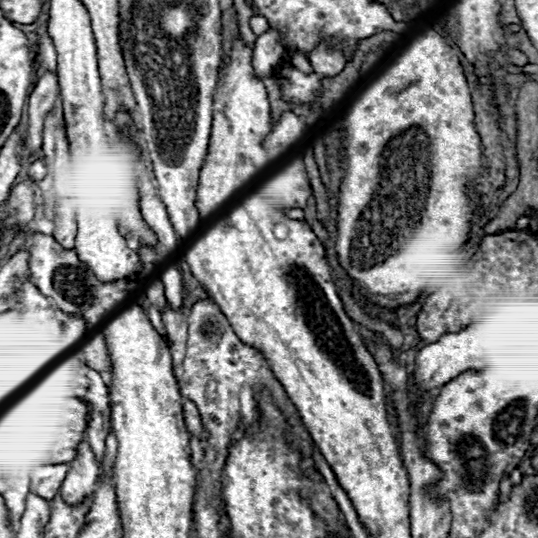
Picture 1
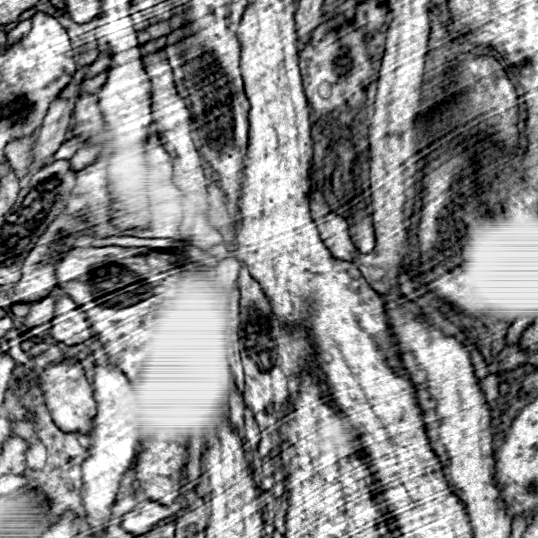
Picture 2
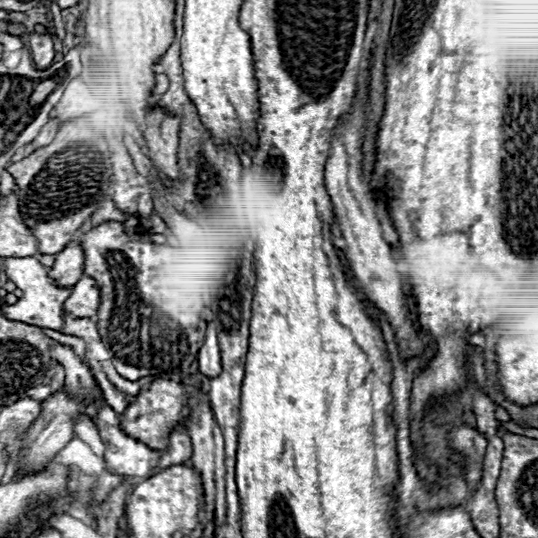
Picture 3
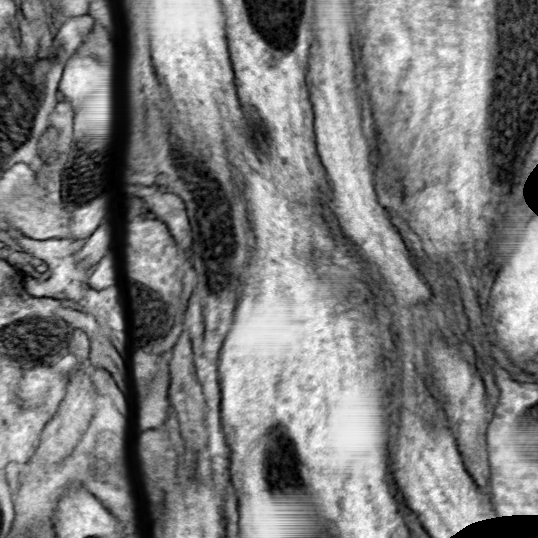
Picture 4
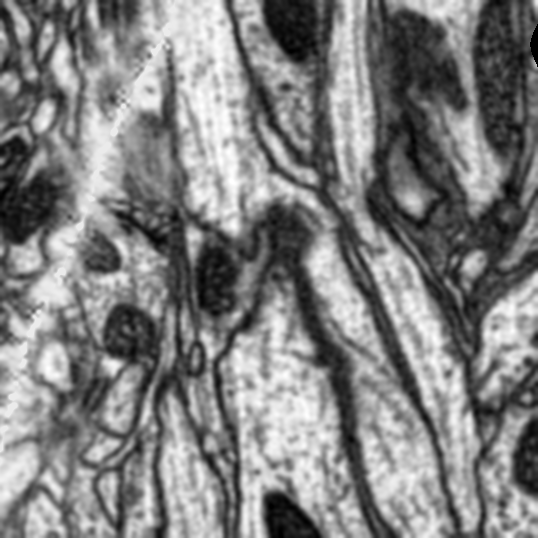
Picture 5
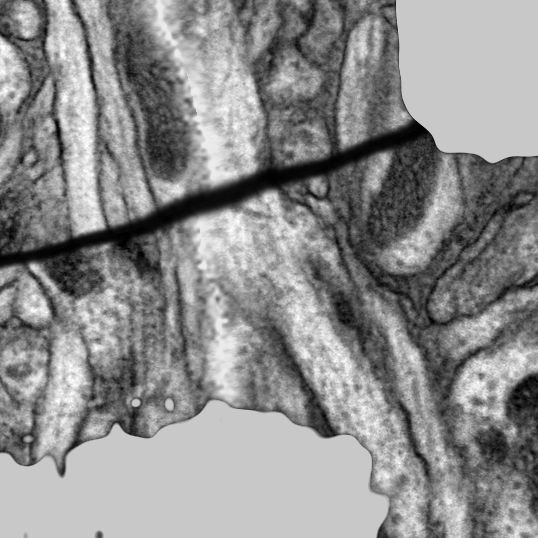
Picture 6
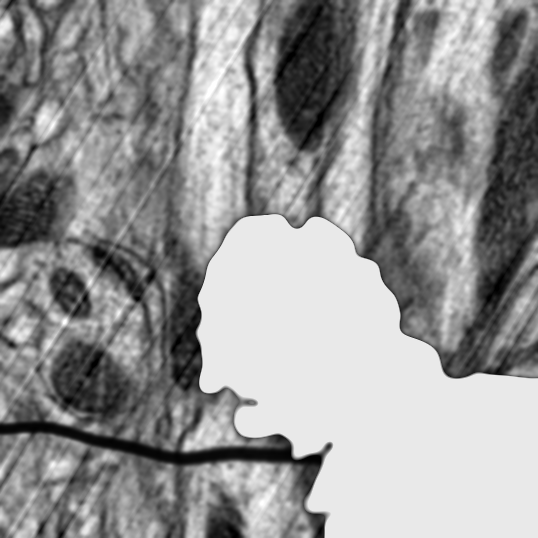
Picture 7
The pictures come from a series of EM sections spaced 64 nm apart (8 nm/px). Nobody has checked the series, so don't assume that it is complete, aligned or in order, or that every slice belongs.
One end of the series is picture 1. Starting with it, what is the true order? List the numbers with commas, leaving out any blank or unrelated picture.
1, 6, 2, 5, 7, 4, 3

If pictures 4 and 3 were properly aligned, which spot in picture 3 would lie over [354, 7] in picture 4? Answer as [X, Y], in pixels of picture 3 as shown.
[394, 61]

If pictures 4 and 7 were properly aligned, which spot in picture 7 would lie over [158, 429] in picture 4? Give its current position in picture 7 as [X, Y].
[119, 469]

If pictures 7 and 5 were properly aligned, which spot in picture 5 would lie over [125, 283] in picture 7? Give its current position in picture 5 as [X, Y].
[149, 239]

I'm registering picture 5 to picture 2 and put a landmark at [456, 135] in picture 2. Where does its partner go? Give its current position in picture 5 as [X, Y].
[404, 88]

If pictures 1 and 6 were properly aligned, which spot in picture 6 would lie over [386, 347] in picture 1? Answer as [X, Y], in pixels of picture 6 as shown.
[399, 328]

